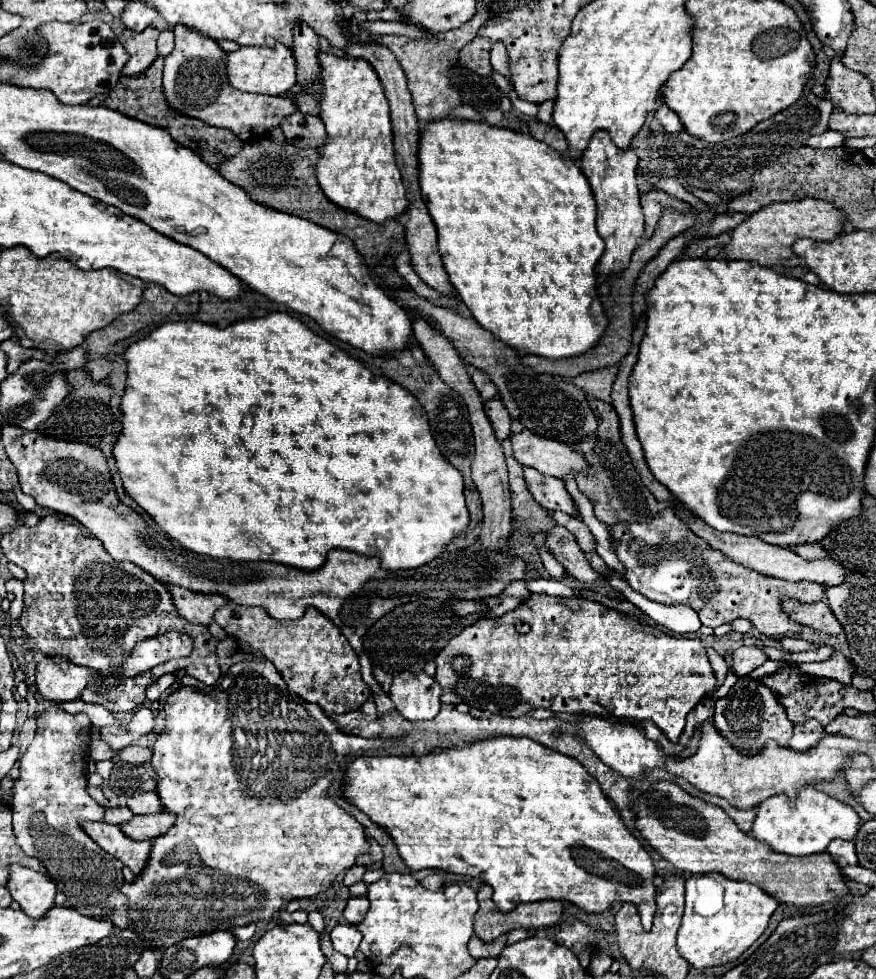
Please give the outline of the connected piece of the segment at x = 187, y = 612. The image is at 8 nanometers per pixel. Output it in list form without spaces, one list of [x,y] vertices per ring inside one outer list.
[[[166,586],[166,588],[172,594],[178,614],[190,622],[208,624],[216,608],[226,604],[226,598],[220,594],[202,594],[202,592],[194,592],[180,586]]]

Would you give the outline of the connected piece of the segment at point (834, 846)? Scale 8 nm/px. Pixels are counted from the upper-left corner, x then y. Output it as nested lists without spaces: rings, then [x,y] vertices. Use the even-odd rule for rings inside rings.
[[[832,840],[826,848],[826,852],[836,860],[836,864],[840,868],[844,866],[856,866],[858,864],[858,856],[856,856],[856,848],[854,848],[854,842],[848,842],[848,840]]]

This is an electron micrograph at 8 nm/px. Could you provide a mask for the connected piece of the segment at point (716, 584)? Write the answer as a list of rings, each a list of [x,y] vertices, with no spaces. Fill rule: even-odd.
[[[672,508],[660,510],[650,522],[642,522],[642,524],[634,522],[634,524],[626,524],[626,526],[618,524],[612,528],[612,538],[618,544],[616,556],[626,566],[626,578],[628,578],[628,584],[632,586],[632,590],[640,592],[642,596],[646,596],[652,602],[690,606],[700,616],[700,622],[704,626],[716,628],[724,622],[732,622],[736,618],[746,618],[764,636],[778,636],[778,638],[796,636],[802,630],[802,626],[796,624],[792,618],[788,618],[788,614],[780,608],[780,596],[794,596],[794,598],[810,602],[810,604],[816,600],[822,600],[822,596],[824,596],[824,588],[820,588],[816,584],[788,582],[788,580],[764,576],[744,564],[730,560],[728,556],[724,556],[722,552],[718,552],[710,544],[706,544],[702,538],[692,534],[688,524],[684,524],[684,520],[680,520]]]

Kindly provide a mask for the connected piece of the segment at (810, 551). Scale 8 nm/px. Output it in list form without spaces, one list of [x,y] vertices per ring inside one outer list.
[[[798,544],[798,546],[792,546],[792,550],[802,556],[802,558],[820,558],[820,556],[828,556],[824,554],[822,548],[818,548],[818,544]]]

